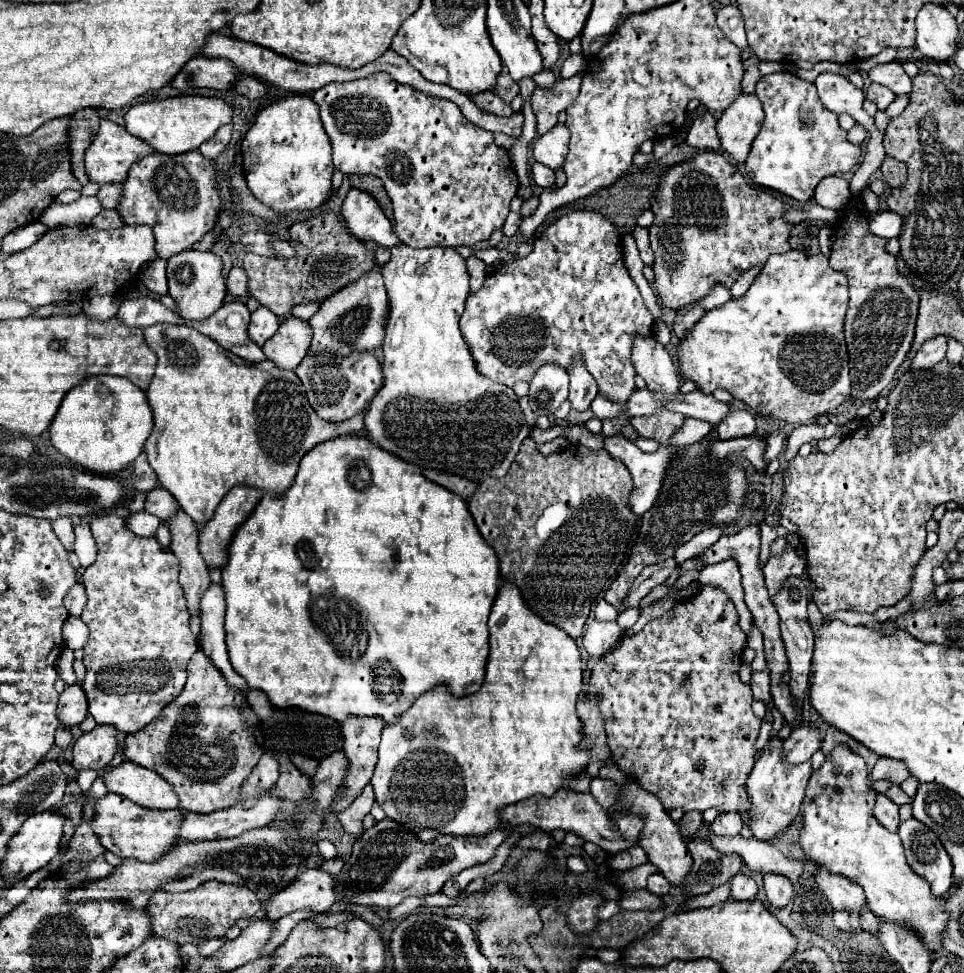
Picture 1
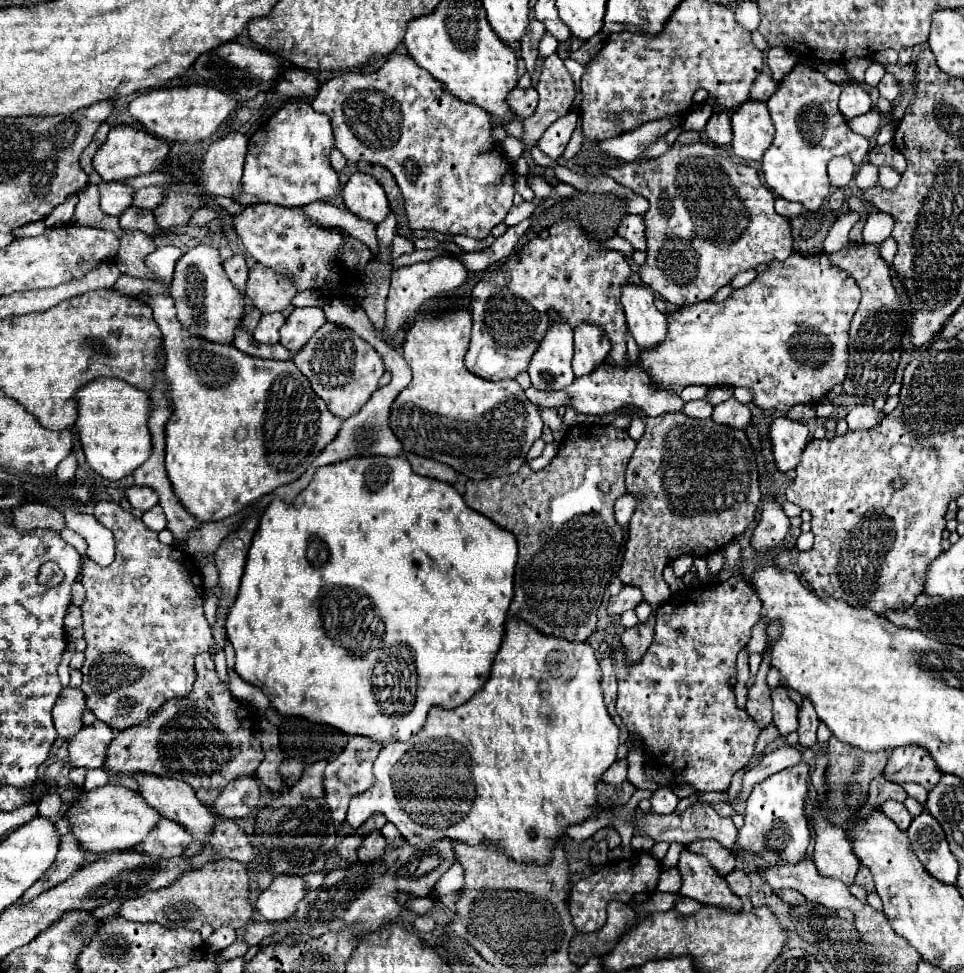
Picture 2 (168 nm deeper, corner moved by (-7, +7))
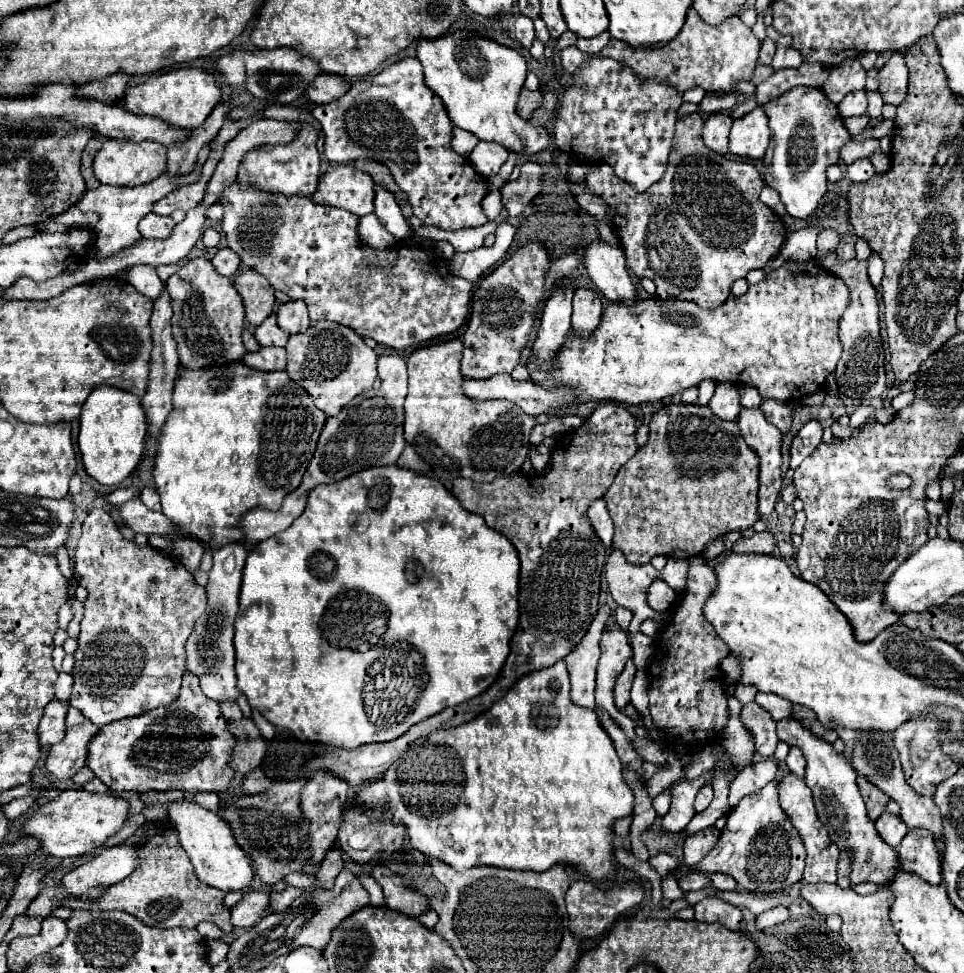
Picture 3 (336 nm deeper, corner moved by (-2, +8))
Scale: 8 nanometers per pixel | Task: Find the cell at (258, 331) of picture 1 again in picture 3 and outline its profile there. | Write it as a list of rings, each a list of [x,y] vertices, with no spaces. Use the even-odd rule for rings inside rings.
[[[271,313],[261,325],[255,327],[255,339],[257,339],[259,345],[263,345],[263,347],[269,347],[269,345],[285,347],[289,335],[283,333],[283,329],[277,327],[277,317],[275,317],[275,313]]]

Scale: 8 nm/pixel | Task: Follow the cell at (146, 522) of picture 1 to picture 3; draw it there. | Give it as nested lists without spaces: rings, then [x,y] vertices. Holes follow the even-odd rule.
[[[143,489],[143,491],[141,491],[141,501],[143,501],[149,509],[153,509],[153,511],[161,511],[159,495],[157,495],[155,489]]]

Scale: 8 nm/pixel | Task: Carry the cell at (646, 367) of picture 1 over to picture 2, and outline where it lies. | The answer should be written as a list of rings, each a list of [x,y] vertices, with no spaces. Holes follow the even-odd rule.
[[[630,282],[628,286],[624,286],[620,302],[626,314],[628,328],[640,348],[650,348],[664,340],[668,332],[668,322],[666,316],[654,306],[654,296],[650,288]]]

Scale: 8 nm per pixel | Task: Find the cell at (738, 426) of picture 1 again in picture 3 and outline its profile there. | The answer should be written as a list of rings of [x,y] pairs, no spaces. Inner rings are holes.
[[[717,383],[715,395],[709,401],[709,409],[725,421],[737,421],[741,405],[739,405],[739,391],[731,383]]]

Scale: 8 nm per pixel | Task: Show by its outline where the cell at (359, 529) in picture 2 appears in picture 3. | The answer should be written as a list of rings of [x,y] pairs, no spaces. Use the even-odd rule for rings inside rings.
[[[387,465],[353,473],[339,483],[315,485],[307,495],[305,511],[293,525],[269,541],[259,543],[247,557],[233,639],[237,689],[249,699],[249,705],[259,709],[273,725],[293,731],[301,741],[355,749],[365,743],[397,739],[407,733],[411,725],[439,713],[443,707],[455,707],[473,699],[497,679],[519,619],[517,585],[519,559],[515,547],[503,533],[491,529],[481,515],[465,511],[437,479]]]

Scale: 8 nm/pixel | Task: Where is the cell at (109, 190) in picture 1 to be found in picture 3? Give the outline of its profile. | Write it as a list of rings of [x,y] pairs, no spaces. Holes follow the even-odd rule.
[[[203,171],[201,179],[199,179],[195,185],[189,185],[189,187],[181,187],[181,189],[171,191],[169,195],[165,195],[163,199],[159,199],[159,201],[153,205],[153,211],[155,211],[157,215],[171,215],[175,209],[183,209],[183,211],[193,209],[193,207],[199,205],[199,201],[203,199],[205,185],[207,185],[209,179],[211,179],[211,173]]]

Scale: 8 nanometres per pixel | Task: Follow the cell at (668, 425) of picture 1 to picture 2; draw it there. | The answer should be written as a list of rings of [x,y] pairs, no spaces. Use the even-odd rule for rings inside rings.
[[[668,412],[656,418],[646,418],[646,432],[638,440],[638,446],[626,468],[626,492],[634,498],[644,500],[640,502],[640,506],[636,506],[628,522],[628,542],[620,568],[620,578],[624,584],[640,588],[644,600],[650,606],[658,608],[668,600],[666,596],[672,594],[662,580],[664,564],[670,564],[682,554],[700,556],[722,550],[728,542],[744,534],[746,528],[752,524],[760,502],[756,456],[744,430],[720,426],[712,418],[700,422],[686,416],[684,412]]]

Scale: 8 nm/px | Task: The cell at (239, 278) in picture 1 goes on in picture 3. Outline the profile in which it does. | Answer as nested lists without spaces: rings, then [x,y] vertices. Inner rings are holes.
[[[219,249],[217,255],[211,259],[215,269],[221,273],[221,275],[227,275],[227,277],[233,277],[237,267],[239,267],[239,255],[231,249]]]

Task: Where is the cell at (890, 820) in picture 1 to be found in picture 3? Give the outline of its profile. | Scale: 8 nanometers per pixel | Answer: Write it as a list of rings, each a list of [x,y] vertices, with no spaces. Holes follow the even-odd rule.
[[[883,813],[875,821],[875,827],[877,827],[879,835],[883,837],[883,841],[891,847],[899,847],[901,839],[907,833],[907,825],[903,825],[903,819],[899,815],[891,815],[891,813]]]

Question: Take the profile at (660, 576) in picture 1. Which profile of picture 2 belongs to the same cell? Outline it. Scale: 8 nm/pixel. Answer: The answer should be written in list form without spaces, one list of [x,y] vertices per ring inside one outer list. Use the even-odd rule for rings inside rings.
[[[624,586],[618,596],[610,596],[608,616],[620,616],[622,612],[636,608],[642,602],[642,592],[636,586]]]

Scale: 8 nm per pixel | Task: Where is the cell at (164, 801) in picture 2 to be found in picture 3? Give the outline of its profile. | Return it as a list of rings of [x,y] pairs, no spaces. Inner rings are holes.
[[[181,799],[167,803],[167,821],[169,827],[177,831],[183,849],[187,851],[197,877],[221,891],[235,891],[235,889],[249,889],[253,885],[253,867],[247,861],[247,855],[235,843],[235,837],[227,823],[217,817],[217,813],[207,811],[193,799]]]

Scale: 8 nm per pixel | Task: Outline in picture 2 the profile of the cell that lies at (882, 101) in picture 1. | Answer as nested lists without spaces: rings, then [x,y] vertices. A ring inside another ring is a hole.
[[[886,74],[880,84],[878,84],[878,90],[880,90],[880,96],[894,102],[898,96],[900,96],[900,84],[898,80],[892,76],[892,74]]]

